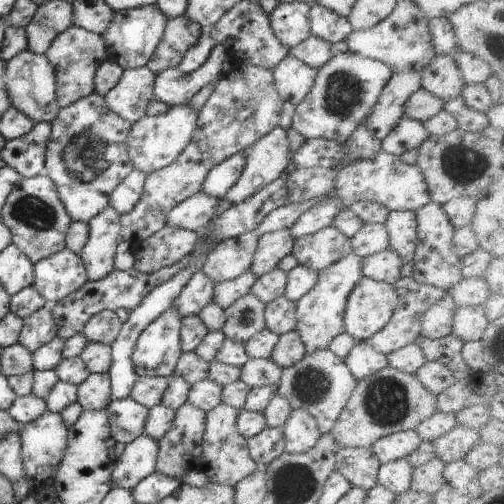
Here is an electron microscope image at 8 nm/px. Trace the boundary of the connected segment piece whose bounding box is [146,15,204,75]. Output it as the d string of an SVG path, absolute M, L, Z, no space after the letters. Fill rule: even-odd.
M186 15L168 19L164 34L154 56L146 63L146 68L155 75L166 69L177 67L186 52L198 42L204 28L192 22Z

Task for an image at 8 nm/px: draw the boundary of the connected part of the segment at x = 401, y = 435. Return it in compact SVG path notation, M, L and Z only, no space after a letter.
M415 430L400 431L379 438L372 444L370 450L381 463L388 463L406 459L422 444L422 441Z

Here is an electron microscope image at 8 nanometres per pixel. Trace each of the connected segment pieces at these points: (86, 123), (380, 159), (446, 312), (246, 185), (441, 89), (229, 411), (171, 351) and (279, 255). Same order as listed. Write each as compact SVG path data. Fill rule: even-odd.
M96 92L59 108L51 123L44 174L56 185L68 216L88 224L110 205L112 191L132 172L132 159L127 153L132 124L108 110L103 96Z
M382 151L374 160L356 162L340 170L334 184L336 195L344 202L354 203L358 200L376 201L390 211L414 211L430 203L425 178L417 165L402 162L401 157Z
M446 291L446 294L440 300L430 304L428 310L424 312L421 332L424 336L432 338L432 340L450 336L450 334L453 334L452 328L456 309L456 302L452 300L452 296Z
M278 125L272 132L262 136L258 142L254 142L252 146L245 148L243 152L246 156L246 166L244 166L236 184L228 190L228 194L224 196L223 200L233 205L246 202L250 196L254 196L256 192L260 192L262 188L266 188L268 184L274 182L292 161L291 156L293 154L290 152L289 144L287 130Z
M453 53L448 56L436 55L434 60L422 69L421 73L420 88L434 94L440 100L444 100L444 104L461 95L465 84L460 70L456 68Z
M220 403L206 414L206 430L202 440L202 458L199 470L212 484L235 487L241 480L252 476L260 467L250 458L247 439L240 436L236 422L239 411Z
M168 307L140 333L132 352L136 376L172 377L182 356L180 326L182 316Z
M290 229L263 234L259 237L258 248L254 252L248 272L259 277L274 270L280 260L292 252L294 242Z

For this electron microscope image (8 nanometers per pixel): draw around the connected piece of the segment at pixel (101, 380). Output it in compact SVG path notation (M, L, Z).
M90 373L77 387L76 402L82 411L104 410L111 401L112 392L107 373Z

